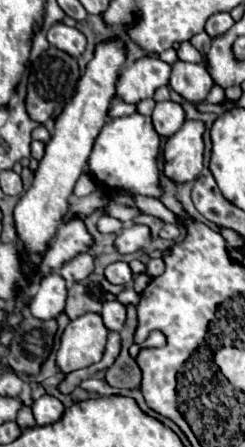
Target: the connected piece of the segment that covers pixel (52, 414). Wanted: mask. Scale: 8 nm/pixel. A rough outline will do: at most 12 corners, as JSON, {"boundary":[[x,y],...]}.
{"boundary":[[50,394],[32,404],[38,426],[58,422],[64,404]]}

